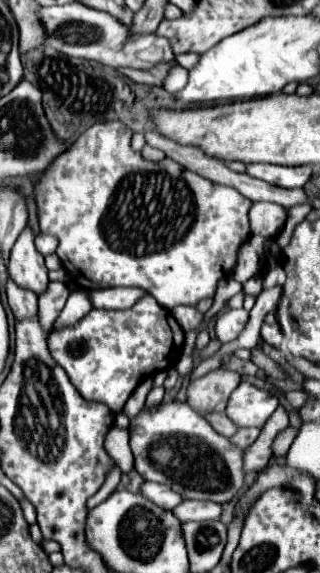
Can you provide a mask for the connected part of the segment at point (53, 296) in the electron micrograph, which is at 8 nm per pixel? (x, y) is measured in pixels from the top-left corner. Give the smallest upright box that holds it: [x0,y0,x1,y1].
[39,282,69,316]

